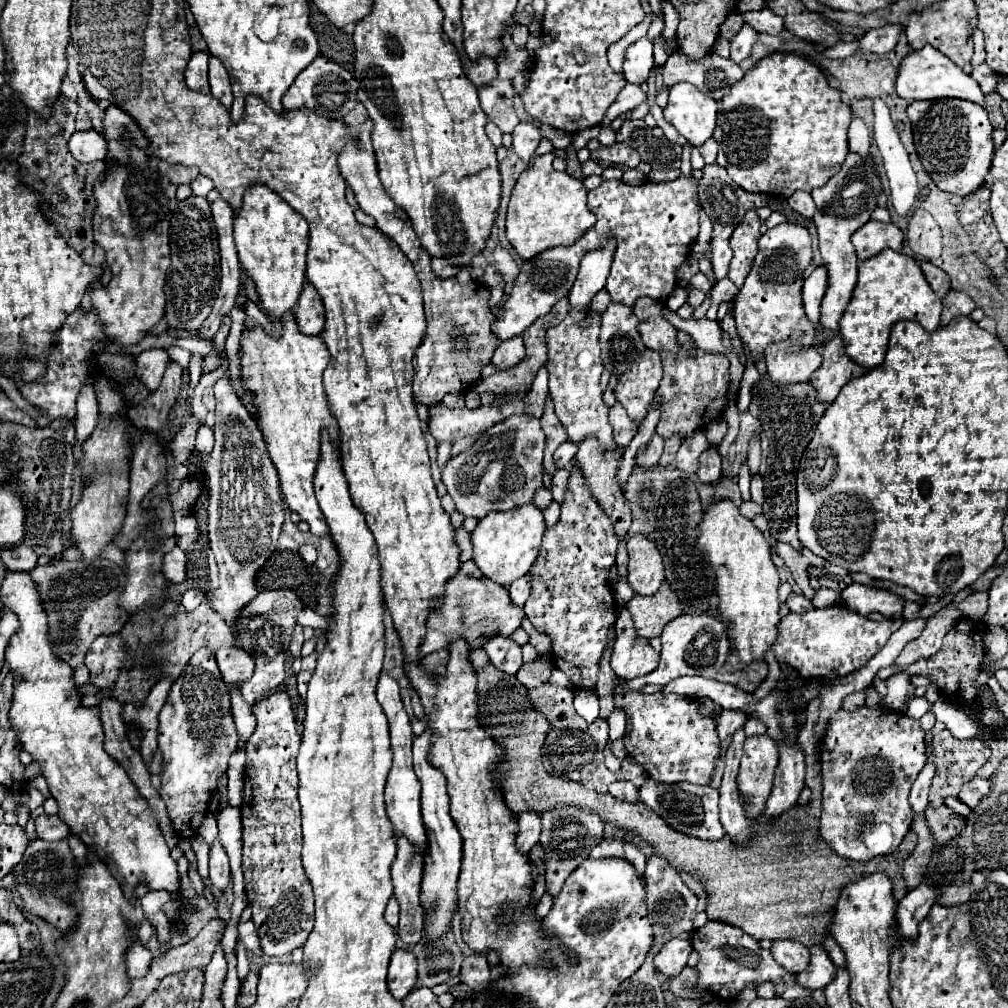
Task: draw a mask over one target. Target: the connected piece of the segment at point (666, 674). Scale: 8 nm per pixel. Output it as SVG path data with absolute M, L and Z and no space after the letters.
M682 614L674 618L670 624L666 624L662 632L662 652L660 652L660 664L654 672L632 680L624 680L622 686L629 690L641 690L647 684L668 684L670 680L678 676L704 676L704 678L716 678L718 670L724 666L728 656L728 638L724 632L724 624L718 618L712 618L708 614L688 616Z

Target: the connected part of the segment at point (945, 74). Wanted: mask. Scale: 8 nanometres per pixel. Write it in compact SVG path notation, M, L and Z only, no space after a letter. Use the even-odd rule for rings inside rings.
M924 46L918 52L910 52L902 60L902 64L898 68L896 90L898 90L898 96L902 96L908 102L960 98L960 100L968 100L968 102L974 102L974 104L984 107L984 94L982 94L978 82L970 74L962 72L962 68L958 68L950 58L946 58L942 52L938 52L932 46Z

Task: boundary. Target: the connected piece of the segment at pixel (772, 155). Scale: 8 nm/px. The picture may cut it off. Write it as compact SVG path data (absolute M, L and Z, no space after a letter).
M776 52L772 56L766 56L762 60L758 60L746 74L740 82L736 82L730 90L730 94L726 94L726 98L722 98L718 102L718 122L716 122L716 130L714 130L714 140L718 142L718 158L716 158L716 164L726 168L730 178L744 190L748 192L764 192L764 194L770 194L770 196L784 196L788 198L790 194L794 194L796 190L806 190L806 192L812 192L814 188L818 186L824 186L826 180L830 180L842 166L842 162L846 160L848 156L848 126L850 126L850 118L852 118L852 112L850 108L842 102L842 94L840 90L834 90L824 72L808 62L806 58L798 56L798 54L784 54L784 52Z

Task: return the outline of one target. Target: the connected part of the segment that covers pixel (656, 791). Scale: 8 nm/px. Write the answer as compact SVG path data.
M648 778L640 786L640 800L652 808L670 828L700 838L700 840L720 840L724 836L724 828L718 818L718 790L710 786L694 786L690 782L664 784Z

